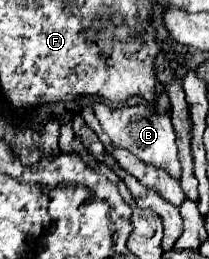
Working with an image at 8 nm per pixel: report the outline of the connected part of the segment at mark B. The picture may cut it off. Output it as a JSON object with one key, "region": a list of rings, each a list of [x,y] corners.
{"region":[[[101,101],[93,103],[93,111],[103,127],[103,131],[109,135],[117,147],[129,149],[133,155],[137,155],[141,161],[163,167],[173,175],[175,179],[181,177],[181,163],[177,159],[177,145],[175,145],[175,131],[171,125],[171,119],[165,111],[159,111],[159,107],[151,103],[139,103],[139,105],[123,105],[123,107],[111,107],[103,105]]]}

